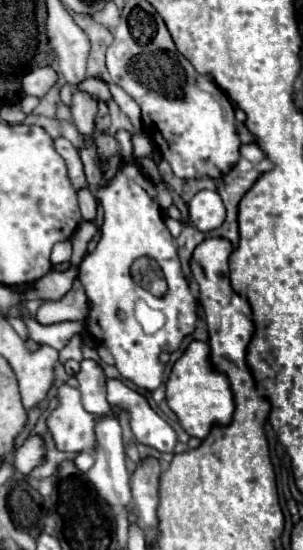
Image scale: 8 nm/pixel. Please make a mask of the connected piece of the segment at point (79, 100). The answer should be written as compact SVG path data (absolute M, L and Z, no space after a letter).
M78 92L72 98L72 116L74 116L74 124L80 130L80 134L88 140L92 140L94 136L94 128L96 128L96 116L98 116L98 102L86 94L86 92Z

